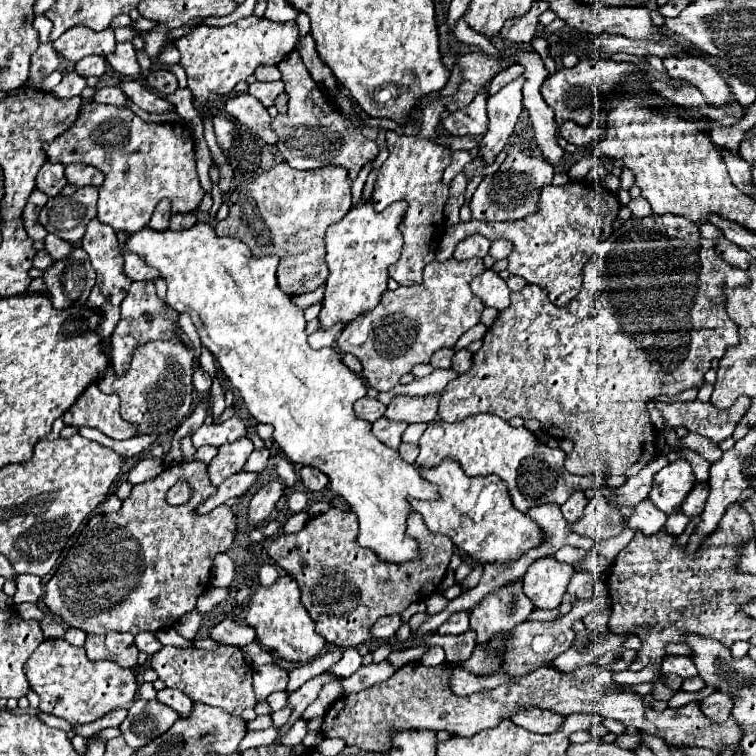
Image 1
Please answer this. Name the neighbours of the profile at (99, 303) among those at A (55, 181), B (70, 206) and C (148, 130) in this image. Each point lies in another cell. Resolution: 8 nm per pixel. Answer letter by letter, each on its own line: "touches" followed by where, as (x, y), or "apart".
A: apart
B: touches (85, 227)
C: touches (106, 223)

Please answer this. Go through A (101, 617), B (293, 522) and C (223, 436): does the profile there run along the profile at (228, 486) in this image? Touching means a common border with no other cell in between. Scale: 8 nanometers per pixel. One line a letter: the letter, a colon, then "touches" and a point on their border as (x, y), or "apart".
A: touches (204, 502)
B: apart
C: apart

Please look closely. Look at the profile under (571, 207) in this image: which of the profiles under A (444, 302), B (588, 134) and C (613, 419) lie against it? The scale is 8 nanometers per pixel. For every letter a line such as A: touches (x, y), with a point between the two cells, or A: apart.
A: touches (444, 260)
B: apart
C: touches (573, 297)

